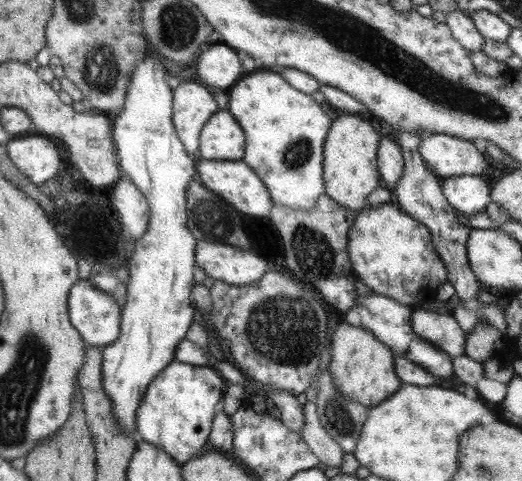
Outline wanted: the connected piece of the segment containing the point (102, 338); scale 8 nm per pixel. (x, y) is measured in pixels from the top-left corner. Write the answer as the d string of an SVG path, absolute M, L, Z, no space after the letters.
M77 279L74 286L70 287L66 306L72 327L88 345L101 349L104 345L110 345L117 340L120 329L121 307L108 293L98 291L87 279Z

